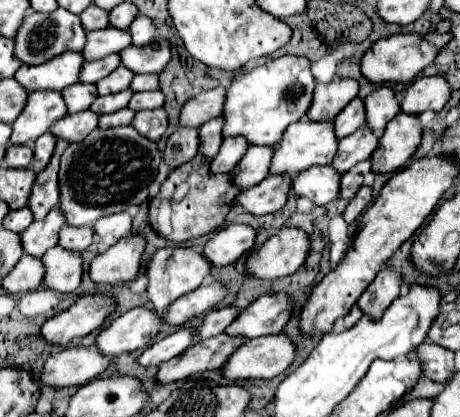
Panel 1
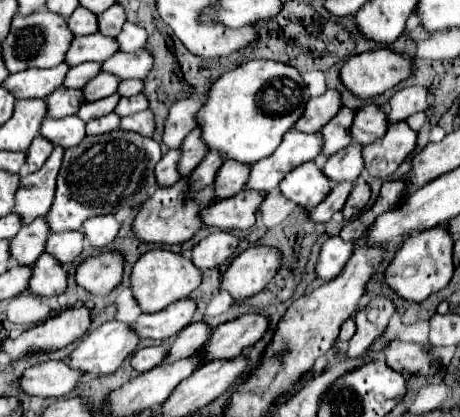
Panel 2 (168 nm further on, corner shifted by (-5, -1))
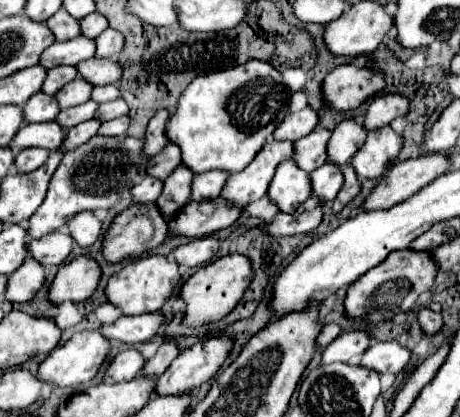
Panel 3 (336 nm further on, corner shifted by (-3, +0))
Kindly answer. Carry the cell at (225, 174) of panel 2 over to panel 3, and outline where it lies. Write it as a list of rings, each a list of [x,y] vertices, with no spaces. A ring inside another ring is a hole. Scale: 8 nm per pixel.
[[[208,171],[204,175],[196,175],[196,179],[192,181],[192,199],[208,201],[220,197],[228,177],[230,177],[228,171]]]

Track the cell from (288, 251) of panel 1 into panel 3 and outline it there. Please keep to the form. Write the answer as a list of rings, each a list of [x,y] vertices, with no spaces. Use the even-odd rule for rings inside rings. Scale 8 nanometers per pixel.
[[[230,253],[226,257],[220,257],[212,263],[208,263],[206,267],[200,267],[184,283],[184,287],[180,291],[180,297],[186,303],[186,321],[184,323],[192,325],[192,327],[200,327],[200,325],[222,319],[226,313],[230,313],[238,305],[244,291],[252,283],[252,279],[254,279],[252,261],[240,253]]]

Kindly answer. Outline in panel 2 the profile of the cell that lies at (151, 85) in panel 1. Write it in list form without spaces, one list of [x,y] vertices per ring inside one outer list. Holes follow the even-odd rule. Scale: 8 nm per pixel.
[[[122,80],[118,84],[118,96],[134,96],[134,94],[140,94],[144,88],[144,82],[142,80]]]

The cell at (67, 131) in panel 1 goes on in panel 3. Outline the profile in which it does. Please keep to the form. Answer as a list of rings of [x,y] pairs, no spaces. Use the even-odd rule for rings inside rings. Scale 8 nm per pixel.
[[[48,121],[48,123],[26,123],[16,139],[10,143],[12,149],[20,147],[44,147],[44,149],[60,149],[62,143],[66,139],[66,131],[56,123],[56,121]]]

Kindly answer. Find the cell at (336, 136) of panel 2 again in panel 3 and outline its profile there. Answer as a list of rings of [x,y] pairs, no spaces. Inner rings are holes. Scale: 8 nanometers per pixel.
[[[316,127],[310,135],[298,139],[296,155],[294,155],[296,163],[300,163],[300,167],[304,167],[304,171],[308,171],[308,173],[312,173],[316,167],[324,165],[328,159],[326,149],[328,149],[330,137],[332,137],[332,131]]]

